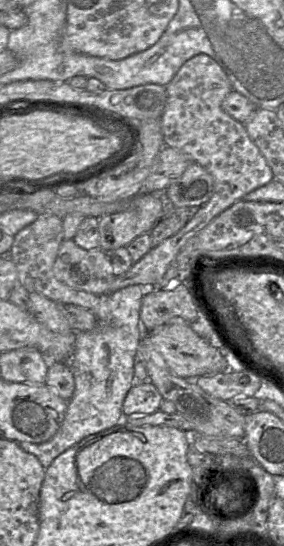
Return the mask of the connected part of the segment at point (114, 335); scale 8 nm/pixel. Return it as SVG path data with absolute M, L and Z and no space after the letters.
M130 285L106 294L109 317L97 319L97 325L91 331L76 332L74 351L68 360L61 362L71 369L75 390L59 429L51 439L41 444L16 442L22 450L37 457L45 470L56 457L84 438L114 427L125 417L123 402L133 386L134 358L144 336L140 310L148 289L143 285Z

